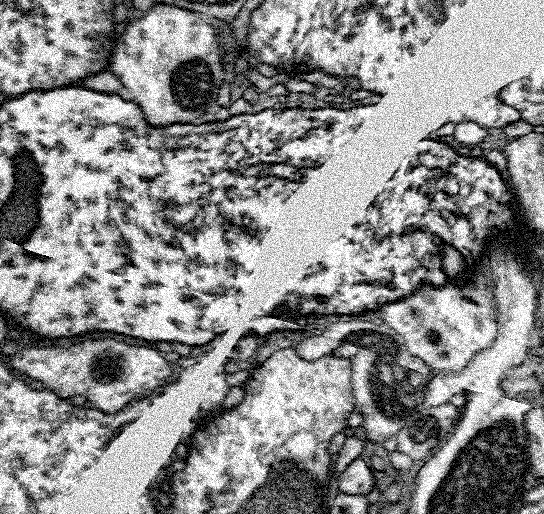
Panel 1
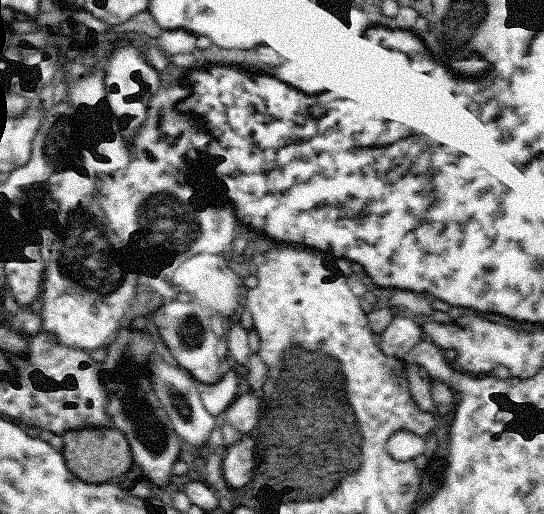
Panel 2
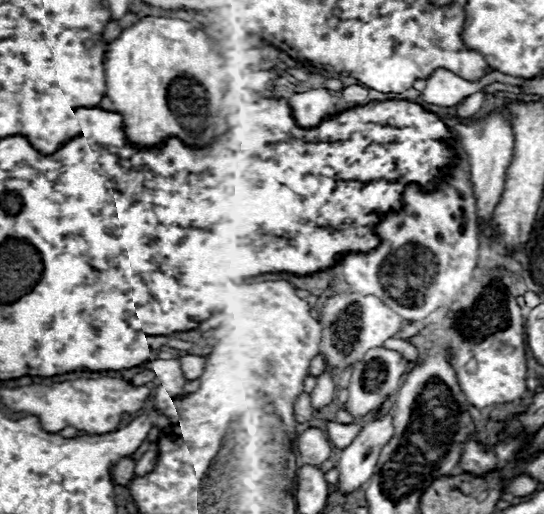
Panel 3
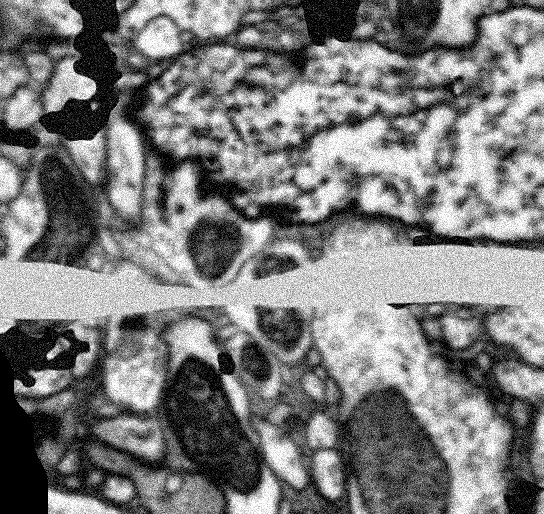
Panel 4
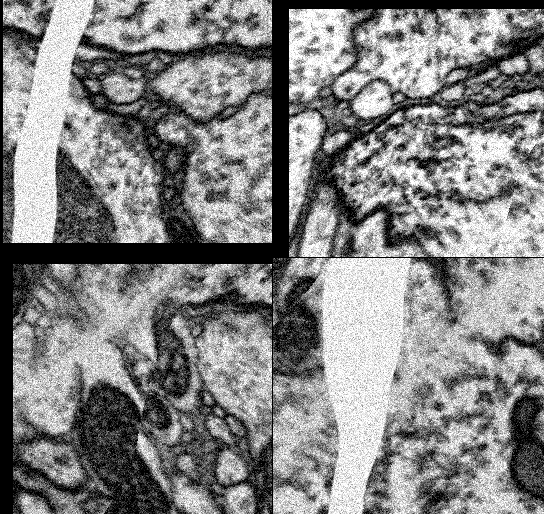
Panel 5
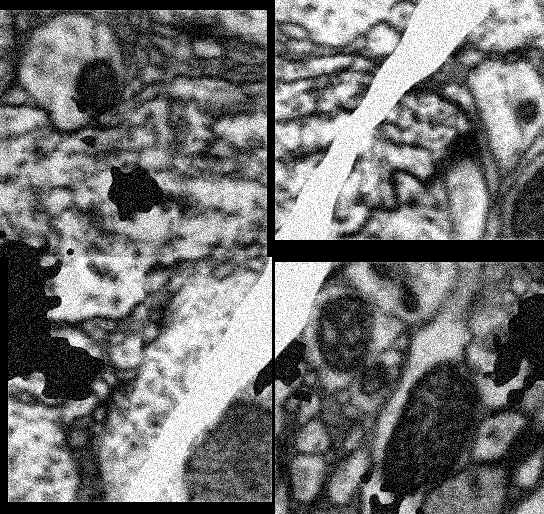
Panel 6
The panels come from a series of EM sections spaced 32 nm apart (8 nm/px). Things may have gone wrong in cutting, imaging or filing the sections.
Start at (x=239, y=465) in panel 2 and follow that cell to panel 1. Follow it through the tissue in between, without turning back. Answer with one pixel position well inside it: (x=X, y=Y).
(x=349, y=513)

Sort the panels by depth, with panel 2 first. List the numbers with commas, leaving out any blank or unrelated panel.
2, 3, 4, 5, 6, 1

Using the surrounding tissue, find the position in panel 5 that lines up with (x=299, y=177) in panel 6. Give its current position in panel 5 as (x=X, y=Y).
(x=463, y=223)

